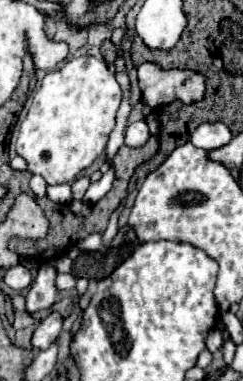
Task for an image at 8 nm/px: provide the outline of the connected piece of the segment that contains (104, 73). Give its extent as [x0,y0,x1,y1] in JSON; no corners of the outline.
[17,55,121,185]

